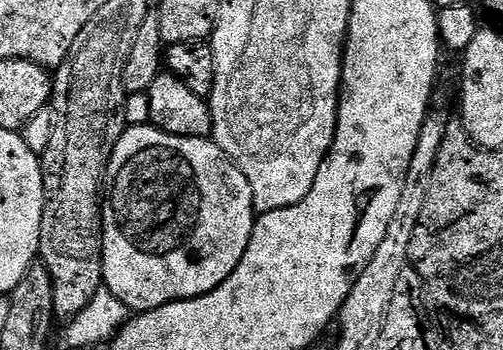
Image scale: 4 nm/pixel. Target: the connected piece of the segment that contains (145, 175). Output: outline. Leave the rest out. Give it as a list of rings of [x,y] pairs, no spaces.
[[[131,124],[122,134],[120,143],[116,143],[116,151],[110,160],[108,174],[108,204],[104,209],[102,223],[102,280],[105,288],[109,289],[120,303],[124,303],[127,310],[145,311],[164,307],[173,301],[187,301],[193,297],[203,297],[212,292],[244,259],[244,251],[248,251],[248,243],[252,239],[256,214],[254,212],[254,200],[252,199],[252,187],[248,187],[248,179],[234,166],[234,160],[225,153],[213,139],[205,137],[177,137],[163,129],[155,129],[153,124]]]

